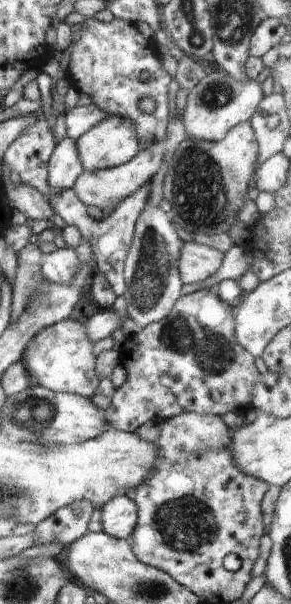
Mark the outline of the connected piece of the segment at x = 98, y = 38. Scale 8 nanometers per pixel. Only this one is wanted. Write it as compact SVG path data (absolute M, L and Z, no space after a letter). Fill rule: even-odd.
M88 18L81 24L86 24L88 29L82 33L78 43L61 56L73 87L80 94L90 95L94 105L109 115L129 119L136 126L142 150L164 140L170 118L168 85L172 77L162 67L157 44L146 40L139 28L126 20L114 18L110 22L101 22ZM144 71L148 71L148 81L140 79ZM146 96L156 101L156 109L152 113L144 113L138 107L140 99Z

